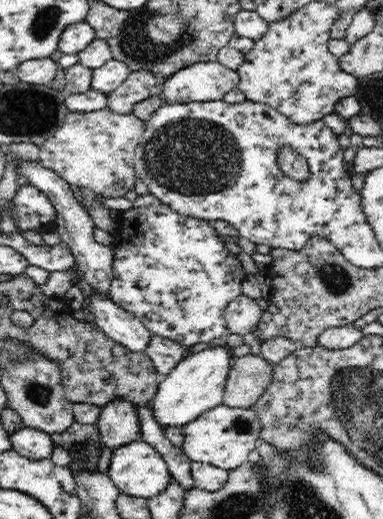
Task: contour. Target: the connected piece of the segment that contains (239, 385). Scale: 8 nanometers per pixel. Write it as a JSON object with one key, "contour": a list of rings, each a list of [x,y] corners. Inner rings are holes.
{"contour":[[[247,354],[233,360],[222,395],[222,403],[240,409],[253,407],[270,385],[273,364],[260,354]]]}

